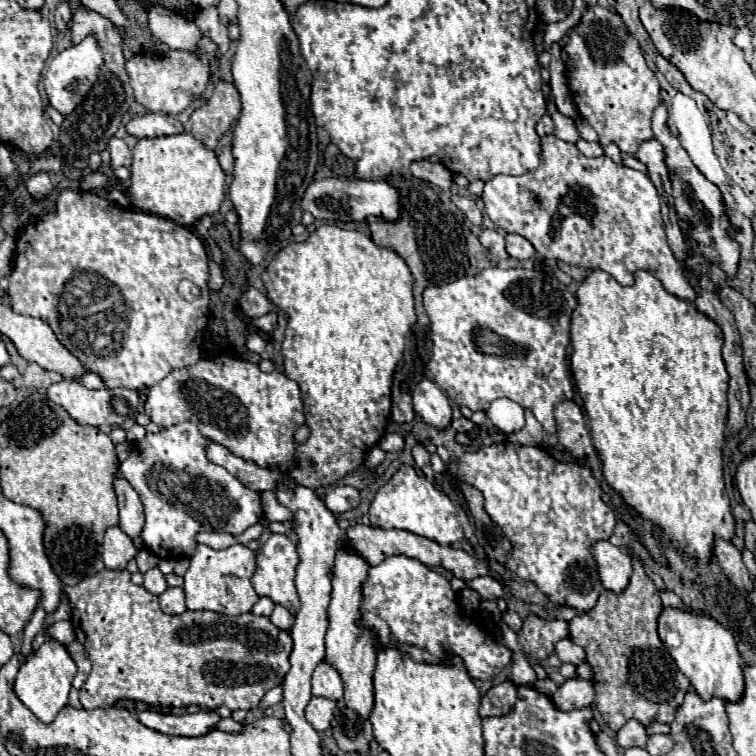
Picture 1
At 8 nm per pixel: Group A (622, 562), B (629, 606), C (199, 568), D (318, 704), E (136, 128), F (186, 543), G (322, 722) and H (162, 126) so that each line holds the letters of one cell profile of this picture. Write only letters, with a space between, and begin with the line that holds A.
A
B
C
D G
E H
F

